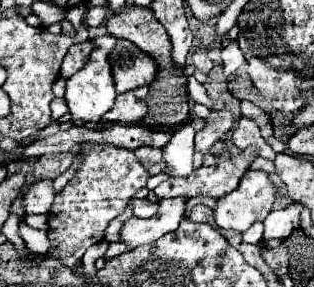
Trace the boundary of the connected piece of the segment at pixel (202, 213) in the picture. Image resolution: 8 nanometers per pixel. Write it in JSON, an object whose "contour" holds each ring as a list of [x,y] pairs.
{"contour":[[[198,204],[198,206],[194,206],[190,210],[190,220],[192,222],[210,222],[210,226],[216,226],[214,224],[214,212],[212,212],[212,208],[208,208],[204,204]]]}

